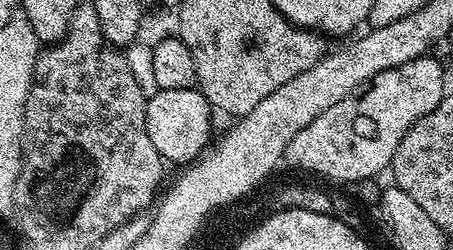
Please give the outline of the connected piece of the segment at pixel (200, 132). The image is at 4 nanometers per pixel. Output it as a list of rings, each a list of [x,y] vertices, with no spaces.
[[[160,89],[146,101],[145,123],[147,134],[164,161],[181,164],[195,159],[211,136],[213,109],[200,89]]]

